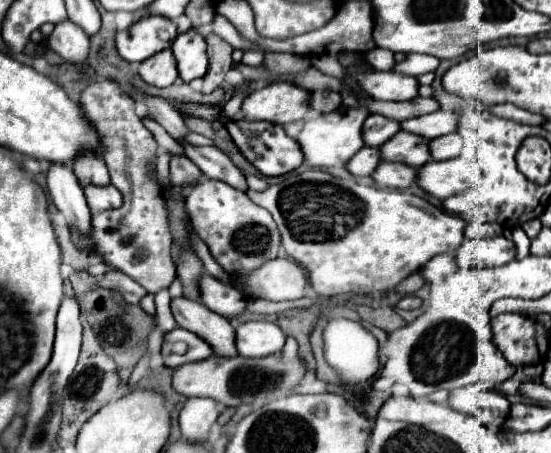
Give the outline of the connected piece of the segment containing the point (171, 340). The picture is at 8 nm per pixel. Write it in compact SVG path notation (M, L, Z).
M178 327L174 331L164 333L160 353L162 353L164 365L170 369L176 369L184 363L194 363L194 361L202 361L202 359L210 357L212 347L208 343L204 343L198 335Z

